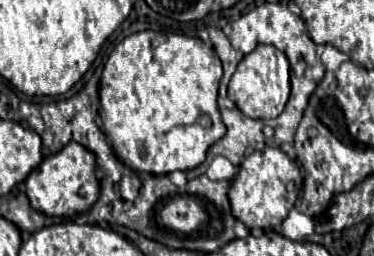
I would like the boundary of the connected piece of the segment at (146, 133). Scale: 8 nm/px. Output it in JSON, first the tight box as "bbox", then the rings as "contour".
{"bbox":[99,31,225,175],"contour":[[[143,31],[143,33],[133,33],[133,35],[125,37],[125,39],[111,51],[99,83],[99,115],[101,119],[103,119],[105,137],[107,137],[109,145],[113,147],[115,155],[117,155],[127,167],[131,167],[131,169],[135,169],[135,171],[145,171],[145,173],[155,173],[155,175],[165,175],[165,173],[171,173],[171,171],[187,171],[187,169],[193,169],[193,167],[201,165],[201,163],[205,161],[207,149],[209,149],[215,141],[219,141],[219,139],[223,137],[223,133],[225,133],[225,125],[223,125],[223,121],[221,121],[217,104],[219,83],[222,75],[223,68],[219,57],[215,55],[215,51],[213,51],[211,47],[207,47],[198,37],[187,37],[187,35],[179,33],[162,33],[155,31]]]}

